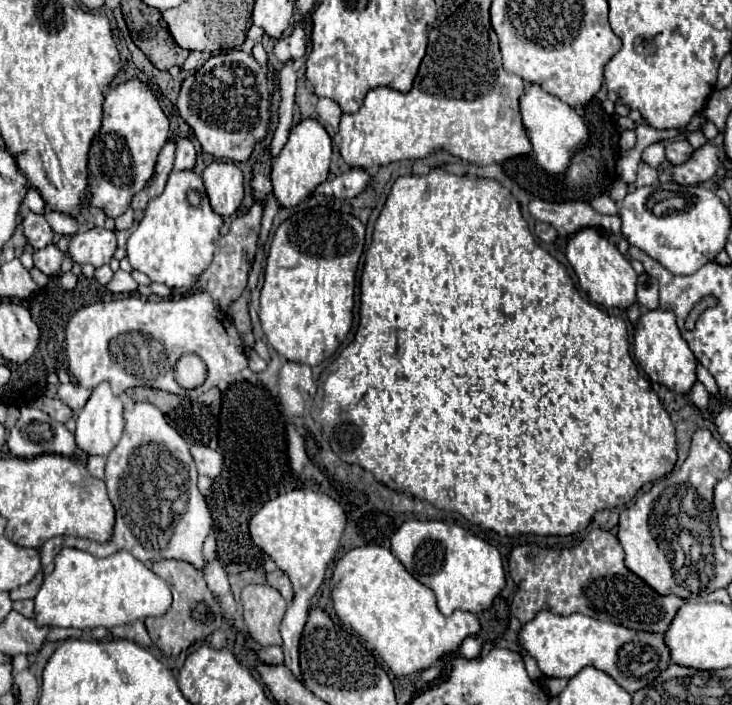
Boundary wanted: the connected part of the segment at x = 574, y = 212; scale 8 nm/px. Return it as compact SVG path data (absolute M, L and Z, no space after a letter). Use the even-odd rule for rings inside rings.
M530 201L530 215L536 221L550 223L558 229L560 235L574 235L584 227L602 229L610 233L620 233L620 217L618 215L602 215L584 201L572 203L550 203L550 201Z

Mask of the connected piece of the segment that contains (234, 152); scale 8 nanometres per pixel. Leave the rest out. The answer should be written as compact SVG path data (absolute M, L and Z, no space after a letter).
M240 49L210 57L194 75L186 77L178 95L180 117L194 129L202 149L216 159L248 161L254 145L266 137L270 121L270 81L266 67Z

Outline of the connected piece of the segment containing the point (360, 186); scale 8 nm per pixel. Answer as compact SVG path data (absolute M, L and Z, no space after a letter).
M350 169L338 177L334 177L330 181L330 187L332 187L332 195L334 197L340 197L340 199L350 199L350 197L356 197L358 193L362 193L368 183L370 183L370 173L364 171L364 169Z

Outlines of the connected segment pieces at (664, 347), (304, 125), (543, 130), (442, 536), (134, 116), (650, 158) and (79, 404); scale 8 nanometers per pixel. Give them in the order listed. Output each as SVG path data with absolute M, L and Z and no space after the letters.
M654 309L642 313L634 333L634 355L646 375L652 381L668 387L672 393L690 393L692 385L696 383L696 357L682 339L676 327L676 315L672 315L672 311Z
M306 117L300 123L296 123L290 129L288 143L282 147L272 167L272 185L274 185L274 197L278 199L278 203L282 207L296 207L300 201L310 197L316 185L328 179L330 157L332 157L332 139L328 131L312 117Z
M538 85L526 87L526 93L520 99L520 113L534 147L536 163L548 173L564 173L570 159L588 141L588 129L584 125L584 119L568 103L560 101L556 95L546 93Z
M410 519L396 529L390 545L406 571L436 593L442 615L452 615L456 609L482 613L506 585L500 551L456 523Z
M134 77L112 87L104 95L102 127L88 151L90 205L102 209L108 217L120 217L130 207L132 197L152 179L156 157L168 137L168 117L162 113L158 99L146 83Z
M660 141L660 143L654 143L654 145L646 147L646 149L642 151L642 161L656 169L656 167L664 161L664 143Z
M64 383L64 385L58 385L58 397L60 397L74 413L78 413L78 411L84 407L84 403L88 401L88 397L90 397L90 389L80 387L80 385L76 385L76 383Z

